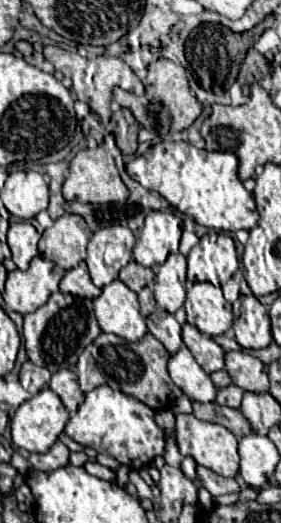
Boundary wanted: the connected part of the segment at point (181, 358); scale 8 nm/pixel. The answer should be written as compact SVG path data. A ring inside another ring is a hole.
M182 345L168 361L168 373L176 387L182 389L192 401L212 403L216 399L216 387L210 375L196 363L192 353Z

